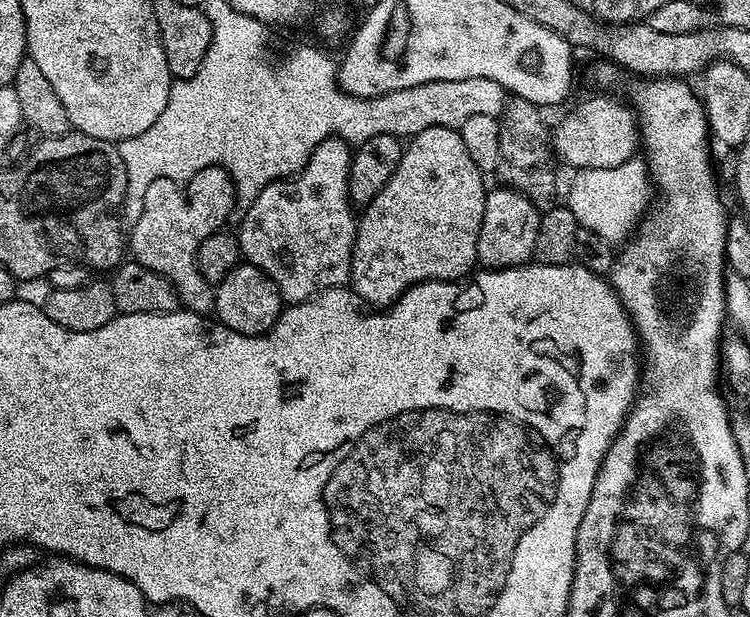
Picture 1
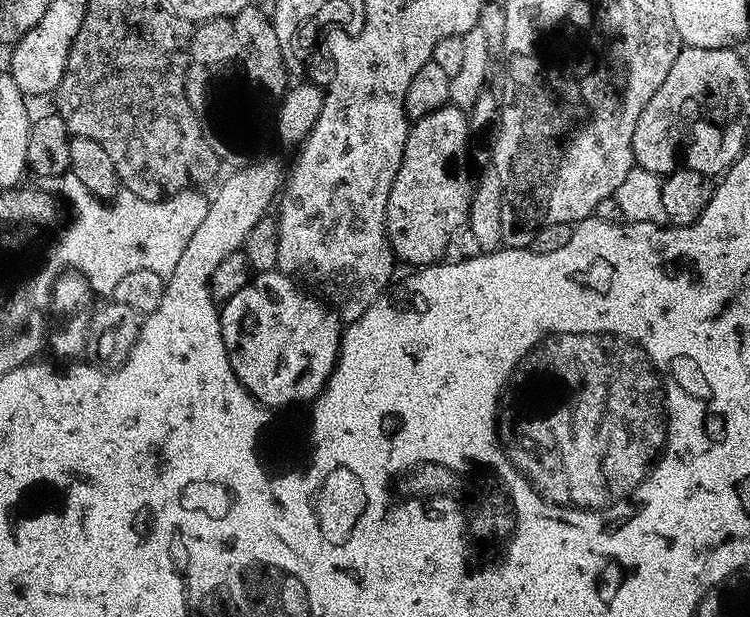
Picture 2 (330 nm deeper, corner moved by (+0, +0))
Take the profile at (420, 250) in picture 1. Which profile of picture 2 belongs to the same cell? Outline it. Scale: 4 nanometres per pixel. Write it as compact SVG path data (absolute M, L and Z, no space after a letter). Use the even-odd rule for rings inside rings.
M445 106L426 114L409 127L406 150L402 154L402 166L394 178L390 198L386 202L386 232L397 261L405 260L412 266L427 266L445 259L444 251L452 235L468 223L468 211L472 201L473 181L468 181L464 163L468 160L468 132L470 120L466 112L455 106Z

